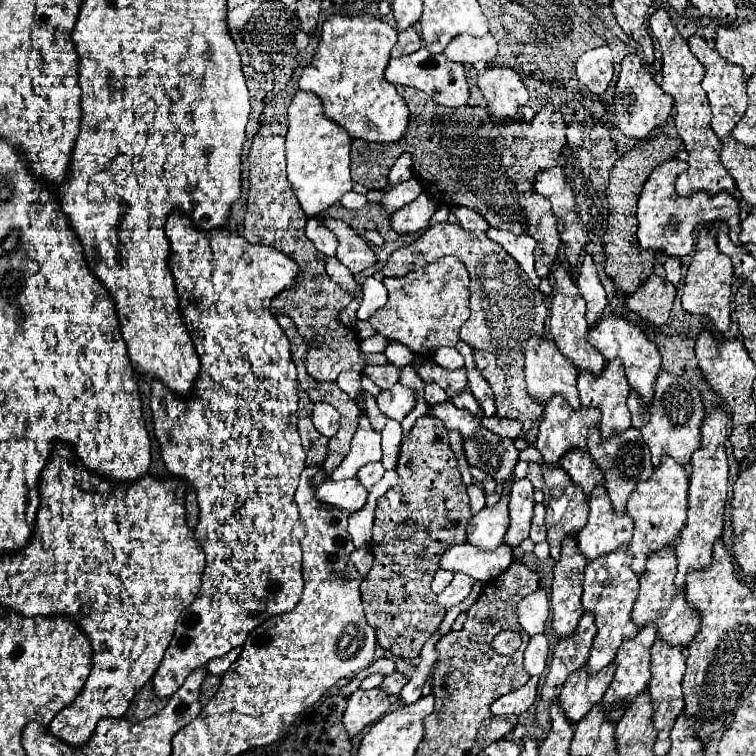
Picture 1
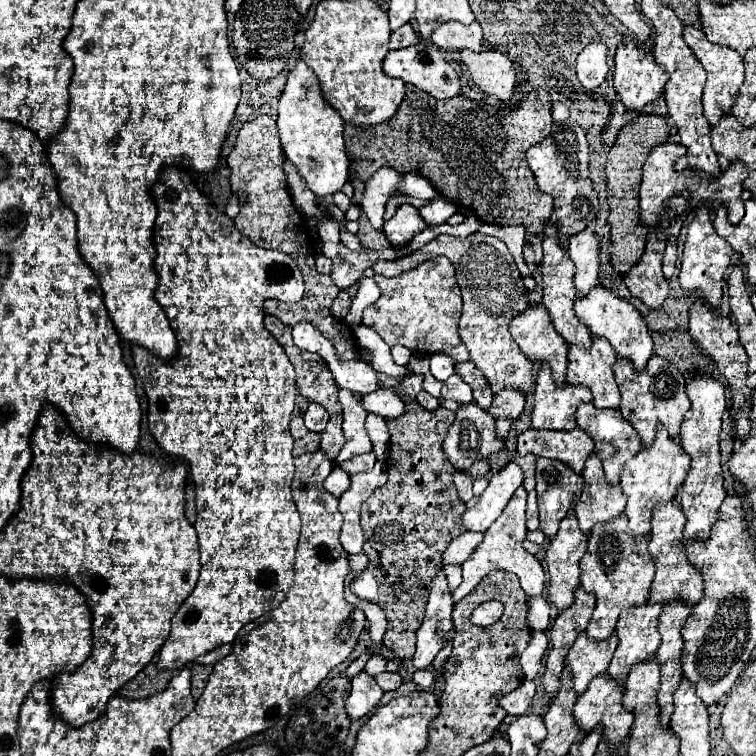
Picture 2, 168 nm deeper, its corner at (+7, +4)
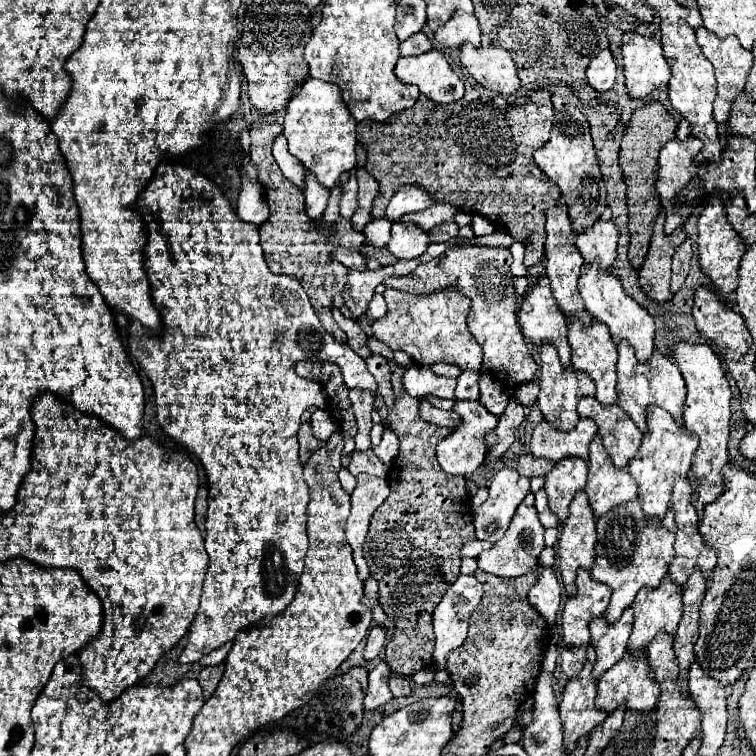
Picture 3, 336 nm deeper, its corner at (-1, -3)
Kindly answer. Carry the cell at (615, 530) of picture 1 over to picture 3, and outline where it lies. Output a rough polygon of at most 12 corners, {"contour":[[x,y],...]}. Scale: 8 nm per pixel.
{"contour":[[601,435],[589,451],[589,495],[599,517],[637,497],[627,469],[609,459]]}

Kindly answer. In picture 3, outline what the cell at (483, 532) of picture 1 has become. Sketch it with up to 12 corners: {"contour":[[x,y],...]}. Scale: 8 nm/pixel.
{"contour":[[513,467],[499,469],[489,497],[475,509],[477,539],[497,543],[529,479]]}

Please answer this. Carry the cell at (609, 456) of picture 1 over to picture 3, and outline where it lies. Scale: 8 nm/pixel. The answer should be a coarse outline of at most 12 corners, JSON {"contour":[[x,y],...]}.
{"contour":[[581,397],[615,467],[635,457],[643,435],[619,405]]}

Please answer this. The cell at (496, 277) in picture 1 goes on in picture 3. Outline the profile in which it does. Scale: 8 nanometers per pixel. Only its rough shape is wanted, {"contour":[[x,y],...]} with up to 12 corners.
{"contour":[[503,247],[447,249],[385,287],[457,287],[483,363],[503,385],[535,379]]}

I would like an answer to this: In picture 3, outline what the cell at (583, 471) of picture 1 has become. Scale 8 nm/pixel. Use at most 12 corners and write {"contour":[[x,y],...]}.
{"contour":[[581,417],[575,431],[545,419],[533,429],[531,453],[553,461],[587,459],[597,427]]}

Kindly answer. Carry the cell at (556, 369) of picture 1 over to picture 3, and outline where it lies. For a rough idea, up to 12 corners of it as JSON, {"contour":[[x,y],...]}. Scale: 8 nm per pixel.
{"contour":[[539,275],[517,317],[531,343],[553,343],[571,365],[567,319]]}

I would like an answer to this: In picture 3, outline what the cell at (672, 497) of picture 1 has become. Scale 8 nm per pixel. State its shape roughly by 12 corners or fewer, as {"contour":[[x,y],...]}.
{"contour":[[647,407],[647,433],[627,465],[647,517],[663,519],[697,437]]}

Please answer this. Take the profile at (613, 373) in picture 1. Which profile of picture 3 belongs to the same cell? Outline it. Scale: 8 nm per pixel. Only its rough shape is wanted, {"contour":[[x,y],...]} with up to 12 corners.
{"contour":[[569,321],[573,367],[589,373],[595,397],[617,403],[617,347],[607,325]]}

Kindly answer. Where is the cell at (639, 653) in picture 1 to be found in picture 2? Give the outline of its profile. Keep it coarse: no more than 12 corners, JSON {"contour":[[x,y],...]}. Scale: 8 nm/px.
{"contour":[[661,604],[617,620],[619,646],[609,678],[623,686],[631,668],[659,648]]}

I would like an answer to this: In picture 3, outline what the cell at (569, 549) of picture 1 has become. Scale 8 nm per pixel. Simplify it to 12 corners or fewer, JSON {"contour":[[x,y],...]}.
{"contour":[[579,491],[561,525],[559,569],[575,595],[595,561],[595,515]]}

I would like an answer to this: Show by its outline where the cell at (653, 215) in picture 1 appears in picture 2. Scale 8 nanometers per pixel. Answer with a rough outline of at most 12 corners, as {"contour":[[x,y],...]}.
{"contour":[[683,144],[655,146],[643,168],[641,224],[679,236],[705,202],[743,218],[743,164],[717,178],[677,174]]}

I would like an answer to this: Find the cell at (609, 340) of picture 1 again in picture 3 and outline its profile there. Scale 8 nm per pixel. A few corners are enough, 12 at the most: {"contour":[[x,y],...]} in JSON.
{"contour":[[585,265],[579,293],[613,341],[639,361],[655,349],[653,317],[617,275]]}

